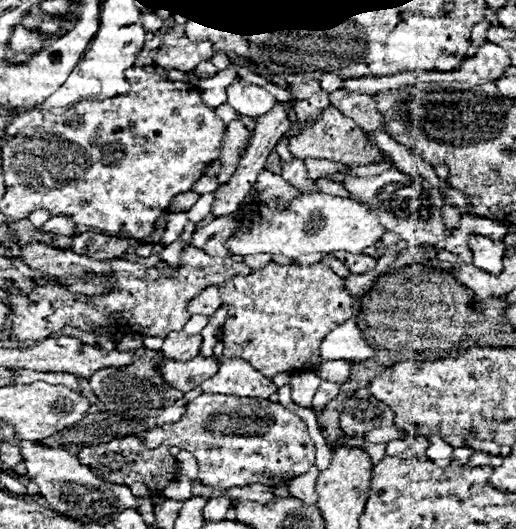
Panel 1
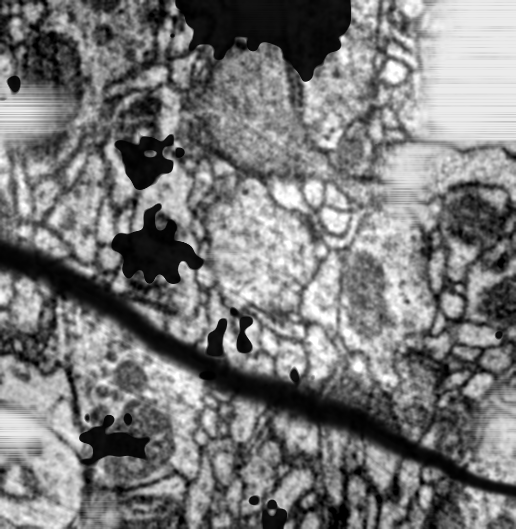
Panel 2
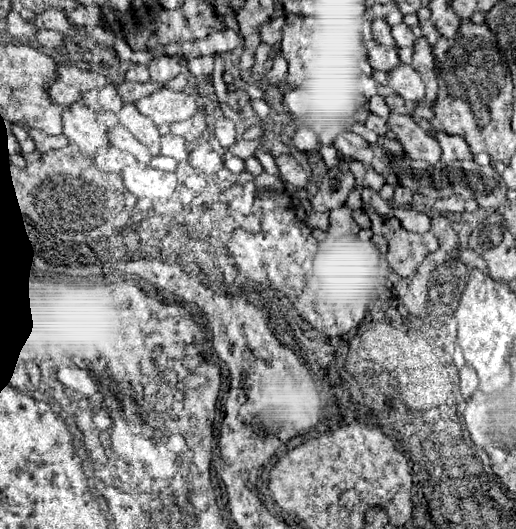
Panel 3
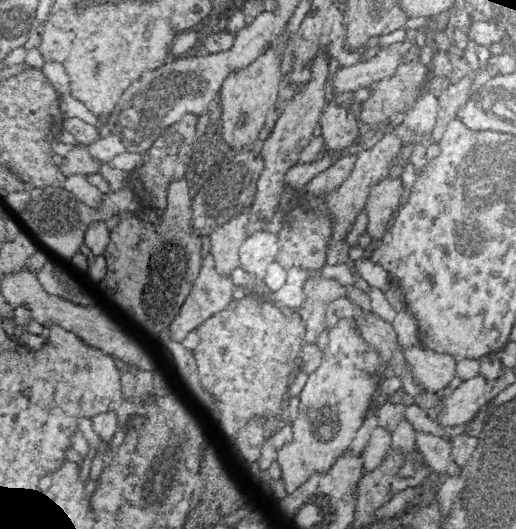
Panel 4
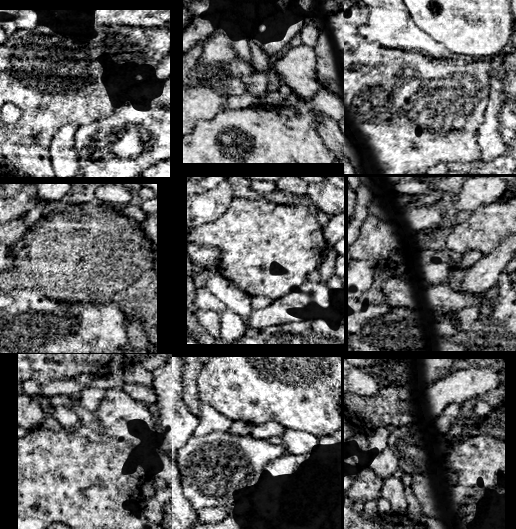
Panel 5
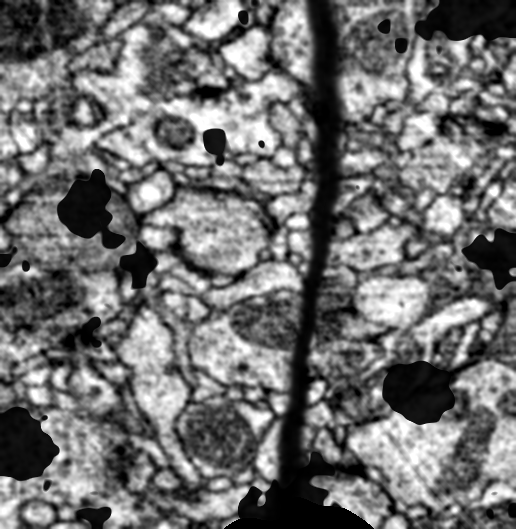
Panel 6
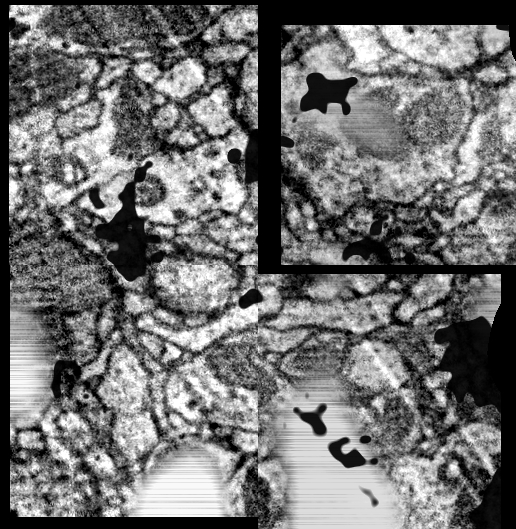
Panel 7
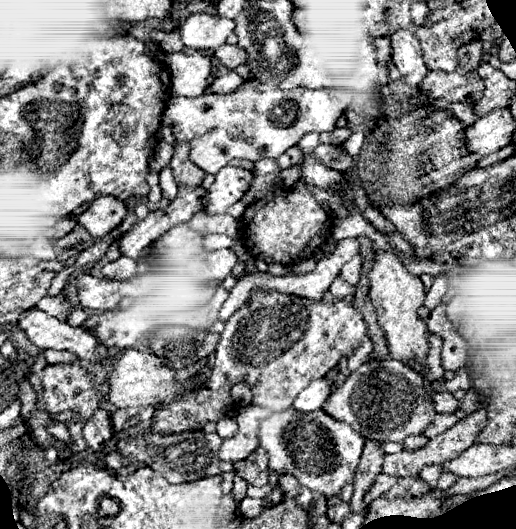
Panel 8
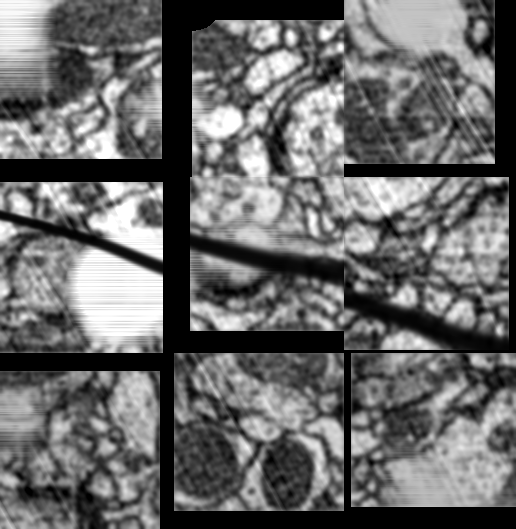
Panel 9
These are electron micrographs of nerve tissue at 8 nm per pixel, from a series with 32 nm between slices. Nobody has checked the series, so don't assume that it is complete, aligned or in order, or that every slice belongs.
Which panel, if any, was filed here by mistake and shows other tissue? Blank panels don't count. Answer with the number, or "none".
3

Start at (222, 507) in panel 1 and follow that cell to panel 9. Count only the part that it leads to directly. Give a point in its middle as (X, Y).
(257, 428)

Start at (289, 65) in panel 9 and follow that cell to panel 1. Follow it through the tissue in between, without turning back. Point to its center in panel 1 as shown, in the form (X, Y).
(178, 53)

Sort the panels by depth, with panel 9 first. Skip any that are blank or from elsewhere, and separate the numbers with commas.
9, 8, 7, 6, 5, 4, 2, 1

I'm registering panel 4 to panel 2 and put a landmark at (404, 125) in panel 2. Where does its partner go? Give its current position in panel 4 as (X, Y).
(118, 374)

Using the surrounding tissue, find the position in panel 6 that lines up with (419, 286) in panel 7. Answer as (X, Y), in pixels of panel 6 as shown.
(425, 224)

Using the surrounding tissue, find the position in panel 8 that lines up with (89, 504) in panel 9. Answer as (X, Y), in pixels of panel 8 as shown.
(474, 364)

